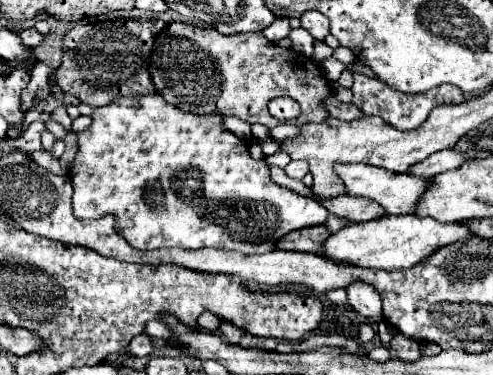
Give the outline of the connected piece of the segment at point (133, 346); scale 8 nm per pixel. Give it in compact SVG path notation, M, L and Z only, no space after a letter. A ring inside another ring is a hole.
M141 334L141 336L137 336L137 338L133 338L133 340L129 342L127 350L129 350L133 356L137 356L137 358L149 356L149 354L153 352L153 348L151 348L151 338L149 338L147 334Z

